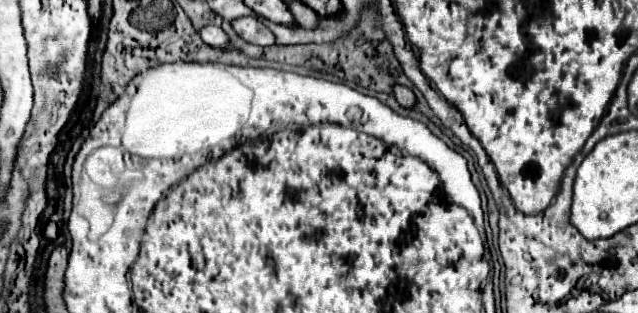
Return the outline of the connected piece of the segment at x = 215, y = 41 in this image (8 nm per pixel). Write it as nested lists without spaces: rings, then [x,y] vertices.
[[[205,25],[205,27],[201,27],[199,29],[199,35],[211,47],[221,47],[221,49],[227,49],[229,47],[229,37],[217,25]]]

